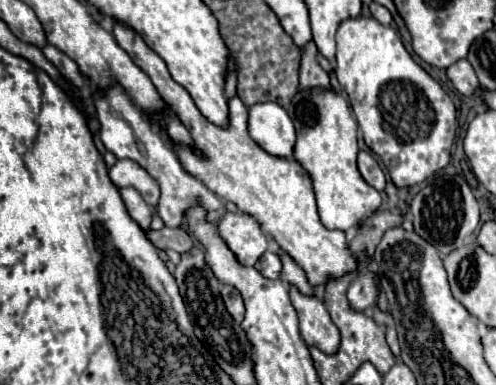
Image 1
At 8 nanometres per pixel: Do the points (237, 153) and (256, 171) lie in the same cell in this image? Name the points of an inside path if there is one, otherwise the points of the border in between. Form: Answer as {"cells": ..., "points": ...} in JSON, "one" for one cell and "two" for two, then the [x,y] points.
{"cells":"one","points":[[248,163]]}

